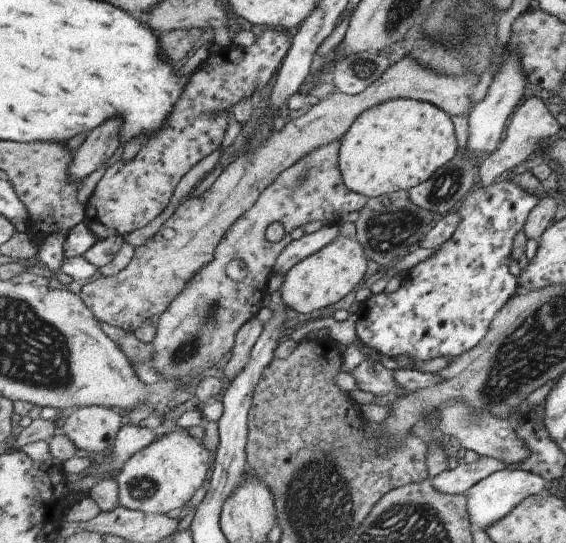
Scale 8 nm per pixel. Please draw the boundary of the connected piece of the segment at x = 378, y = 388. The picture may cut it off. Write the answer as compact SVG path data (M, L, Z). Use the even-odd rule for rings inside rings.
M366 356L366 359L351 373L356 380L358 389L371 392L372 394L396 394L397 396L408 396L410 392L404 390L396 382L394 371L388 370L380 361L372 360Z

